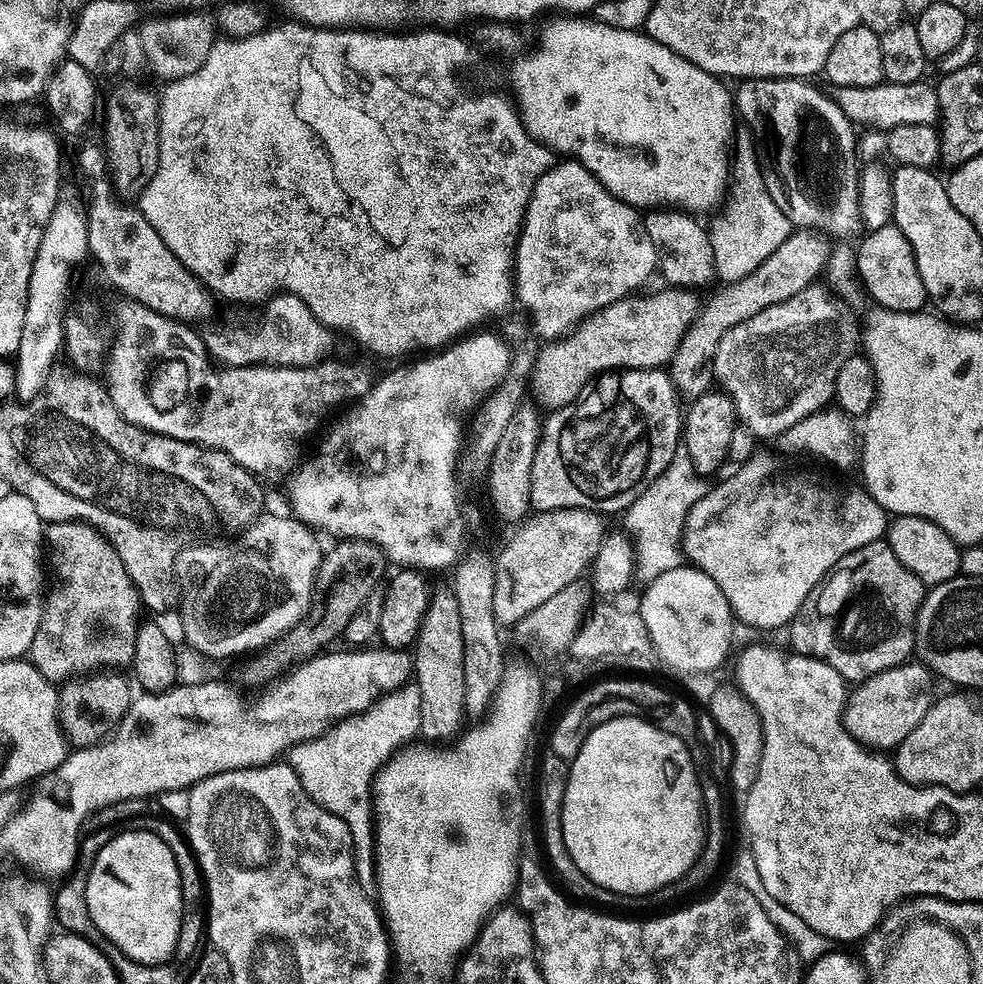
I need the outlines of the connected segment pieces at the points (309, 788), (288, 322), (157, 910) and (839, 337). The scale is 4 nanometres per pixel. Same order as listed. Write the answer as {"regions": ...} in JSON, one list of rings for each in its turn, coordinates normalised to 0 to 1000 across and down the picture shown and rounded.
{"regions":[[[[422,693],[404,703],[387,708],[372,723],[354,728],[323,750],[312,752],[291,765],[292,775],[303,787],[311,807],[336,827],[344,827],[356,839],[362,869],[362,890],[371,904],[377,903],[383,889],[380,873],[380,794],[384,786],[412,758],[424,751],[429,709]]],[[[281,299],[276,303],[270,304],[268,306],[267,312],[269,314],[266,315],[264,318],[259,321],[256,317],[244,317],[241,321],[228,321],[225,325],[216,325],[212,330],[209,331],[208,337],[205,336],[205,345],[208,347],[208,357],[212,359],[213,363],[221,371],[230,373],[230,374],[249,374],[251,370],[284,370],[286,374],[310,374],[311,372],[315,372],[316,370],[322,370],[328,366],[337,356],[338,354],[338,341],[339,338],[335,336],[335,334],[331,333],[329,329],[326,329],[321,323],[319,323],[319,319],[313,312],[306,307],[305,304],[301,301],[295,301],[292,299]]],[[[158,843],[119,845],[114,854],[108,856],[104,864],[100,864],[87,892],[87,921],[92,925],[92,933],[95,934],[96,941],[100,941],[100,945],[136,978],[166,980],[176,975],[187,919],[177,868],[173,868],[173,860],[165,856],[165,852]]],[[[831,287],[820,291],[820,295],[812,295],[812,299],[808,299],[808,303],[800,303],[800,307],[779,311],[779,315],[775,315],[775,319],[767,319],[767,323],[759,323],[759,327],[751,327],[751,331],[747,331],[747,335],[739,335],[739,339],[734,339],[734,348],[730,348],[730,356],[723,368],[727,389],[744,403],[749,414],[752,430],[763,433],[763,437],[767,437],[767,441],[771,445],[777,445],[777,443],[792,444],[793,440],[799,439],[804,433],[816,429],[816,425],[843,414],[850,400],[852,378],[857,376],[857,370],[861,368],[861,364],[872,361],[873,355],[876,353],[877,329],[875,331],[874,327],[871,326],[866,311],[857,302],[849,301],[841,291],[843,292],[841,288]]]]}

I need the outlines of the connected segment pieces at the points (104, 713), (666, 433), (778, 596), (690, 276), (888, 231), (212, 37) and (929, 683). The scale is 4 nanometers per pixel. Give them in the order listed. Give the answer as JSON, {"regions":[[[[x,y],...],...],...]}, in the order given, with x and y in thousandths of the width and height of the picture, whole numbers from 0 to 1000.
{"regions":[[[[98,681],[67,691],[59,701],[60,734],[66,751],[77,760],[90,760],[101,755],[126,729],[134,715],[134,703],[129,691],[118,681]]],[[[641,374],[607,382],[584,410],[558,418],[552,428],[543,478],[539,478],[541,516],[545,520],[591,516],[611,522],[634,521],[682,474],[693,451],[694,403],[675,374]]],[[[770,461],[764,467],[752,473],[748,477],[746,484],[738,486],[733,492],[725,491],[721,495],[716,505],[707,511],[702,518],[702,522],[696,532],[696,559],[703,575],[711,577],[721,584],[733,597],[734,604],[739,606],[739,611],[745,617],[745,623],[748,629],[755,635],[762,634],[765,638],[793,638],[805,634],[806,629],[812,624],[816,612],[826,601],[837,590],[838,586],[846,580],[858,565],[881,555],[890,549],[899,549],[905,532],[904,521],[899,519],[899,515],[893,511],[888,504],[884,503],[876,495],[863,500],[860,504],[854,504],[846,496],[837,496],[834,492],[829,492],[826,488],[817,488],[814,484],[789,484],[789,472],[787,468]]],[[[667,209],[656,214],[653,220],[655,233],[665,246],[670,279],[675,279],[674,288],[689,293],[712,295],[715,289],[726,285],[723,250],[720,248],[721,233],[711,228],[707,218],[683,209]]],[[[910,226],[897,230],[893,234],[883,236],[874,241],[875,248],[870,249],[871,274],[870,279],[875,280],[881,296],[887,300],[887,305],[900,317],[935,317],[945,308],[942,291],[938,291],[938,278],[934,278],[934,266],[930,262],[930,254],[926,246],[922,246],[922,238],[918,238]]],[[[183,10],[178,14],[163,15],[167,16],[159,16],[140,28],[151,69],[159,72],[167,83],[189,79],[189,75],[197,75],[197,71],[210,63],[214,51],[220,46],[222,25],[219,15],[212,10]]],[[[939,673],[928,674],[897,681],[897,685],[876,691],[866,700],[859,721],[859,737],[875,756],[889,762],[909,762],[920,753],[922,746],[942,730],[942,722],[946,722],[953,706],[952,695],[948,692],[950,683]]]]}

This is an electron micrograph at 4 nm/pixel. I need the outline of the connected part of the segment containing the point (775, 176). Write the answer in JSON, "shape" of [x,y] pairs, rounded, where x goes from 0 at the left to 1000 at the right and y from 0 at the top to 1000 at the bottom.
{"shape":[[[818,79],[759,81],[752,88],[747,93],[747,114],[752,121],[754,118],[755,126],[765,133],[775,181],[791,212],[810,232],[837,234],[847,241],[855,240],[850,242],[870,241],[877,232],[873,213],[873,138],[867,123],[857,116],[849,101],[843,95],[841,98],[833,93],[826,83]]]}

